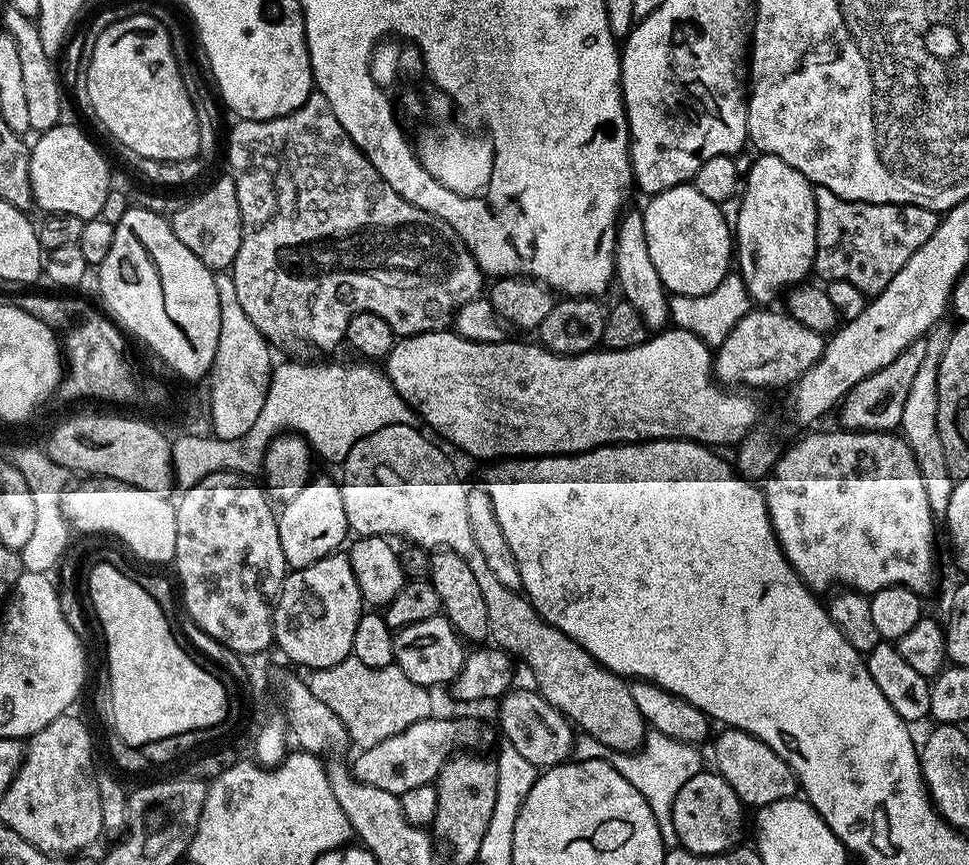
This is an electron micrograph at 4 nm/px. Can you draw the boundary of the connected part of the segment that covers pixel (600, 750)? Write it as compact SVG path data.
M649 731L644 738L644 745L637 752L613 752L610 746L602 746L592 736L577 735L574 740L574 756L578 760L607 760L642 798L646 798L646 806L650 806L650 814L658 822L658 830L662 834L665 849L677 847L678 841L672 815L674 814L674 798L678 798L678 790L690 782L702 770L696 765L697 749L693 745L676 741L660 732Z

